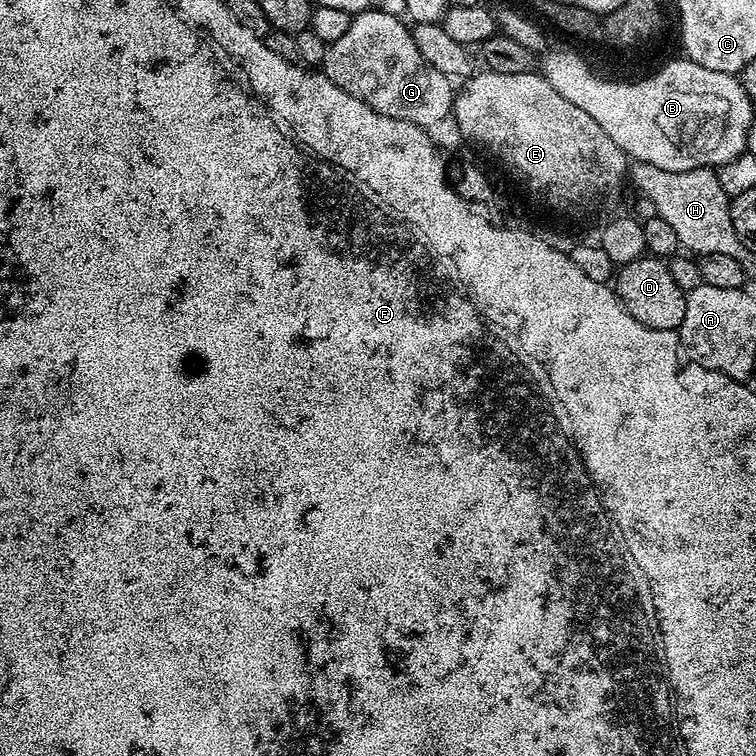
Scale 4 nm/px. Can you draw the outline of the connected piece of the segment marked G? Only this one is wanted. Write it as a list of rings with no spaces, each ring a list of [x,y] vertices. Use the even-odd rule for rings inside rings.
[[[371,7],[367,12],[353,15],[350,30],[346,30],[346,34],[338,38],[338,42],[328,45],[322,71],[326,78],[330,78],[330,82],[334,82],[334,86],[346,90],[346,94],[354,94],[354,98],[378,110],[378,114],[405,120],[425,130],[431,129],[431,124],[440,124],[452,116],[453,81],[442,74],[442,70],[434,70],[434,66],[430,66],[430,62],[422,58],[422,50],[418,50],[412,37],[412,28],[401,17],[382,14],[377,8]]]

